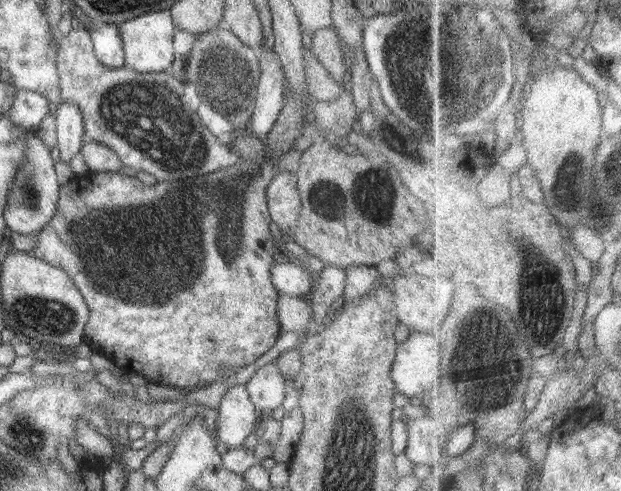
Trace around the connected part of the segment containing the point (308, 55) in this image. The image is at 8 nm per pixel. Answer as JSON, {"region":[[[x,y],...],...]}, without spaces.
{"region":[[[304,49],[304,64],[307,88],[316,100],[328,102],[344,92],[342,81],[334,80],[311,50]]]}

